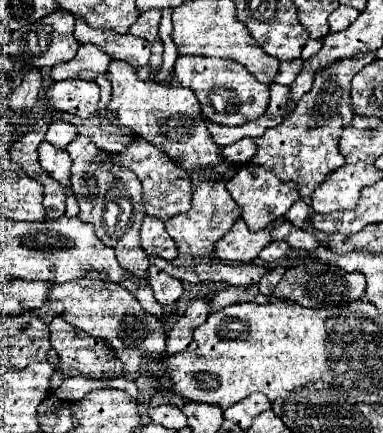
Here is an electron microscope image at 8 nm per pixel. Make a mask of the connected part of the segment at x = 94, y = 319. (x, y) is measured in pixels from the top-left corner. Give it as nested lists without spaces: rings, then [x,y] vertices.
[[[80,278],[68,284],[50,282],[48,300],[60,300],[64,304],[64,320],[76,328],[82,328],[90,336],[108,340],[108,346],[114,348],[124,362],[126,378],[136,378],[146,358],[160,358],[166,350],[166,334],[160,320],[148,314],[136,296],[130,290],[120,288],[120,284],[92,278]]]

